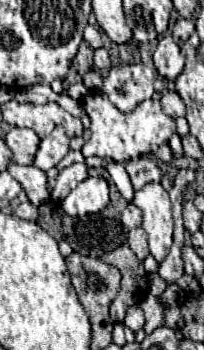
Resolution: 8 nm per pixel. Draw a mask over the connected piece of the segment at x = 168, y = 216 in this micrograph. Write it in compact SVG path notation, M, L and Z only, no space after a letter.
M150 182L148 186L136 190L134 206L142 210L142 228L148 234L148 244L150 244L150 254L162 262L172 246L172 230L174 230L174 220L172 220L172 202L168 196L168 190L162 188L158 182Z

